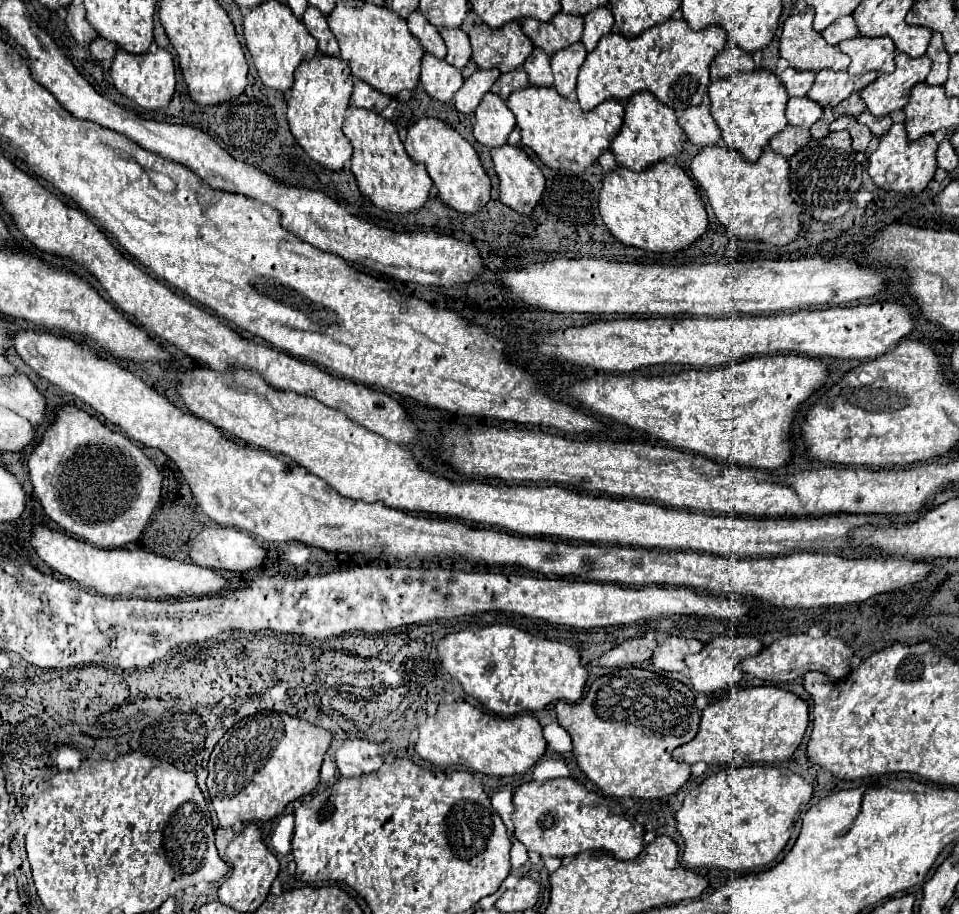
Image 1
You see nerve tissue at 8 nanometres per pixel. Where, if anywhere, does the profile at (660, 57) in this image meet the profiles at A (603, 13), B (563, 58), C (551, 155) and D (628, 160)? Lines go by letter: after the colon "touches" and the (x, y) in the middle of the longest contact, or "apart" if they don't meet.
A: touches (599, 41)
B: touches (577, 76)
C: touches (597, 105)
D: touches (655, 98)

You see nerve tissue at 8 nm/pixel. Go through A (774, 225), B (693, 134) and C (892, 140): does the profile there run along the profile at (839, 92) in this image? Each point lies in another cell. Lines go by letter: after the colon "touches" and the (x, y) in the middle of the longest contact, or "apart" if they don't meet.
A: apart
B: apart
C: apart

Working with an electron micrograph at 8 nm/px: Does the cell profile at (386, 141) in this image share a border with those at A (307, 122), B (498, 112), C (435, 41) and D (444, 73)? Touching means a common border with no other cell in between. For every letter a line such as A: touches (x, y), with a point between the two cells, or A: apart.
A: touches (345, 135)
B: apart
C: apart
D: apart

